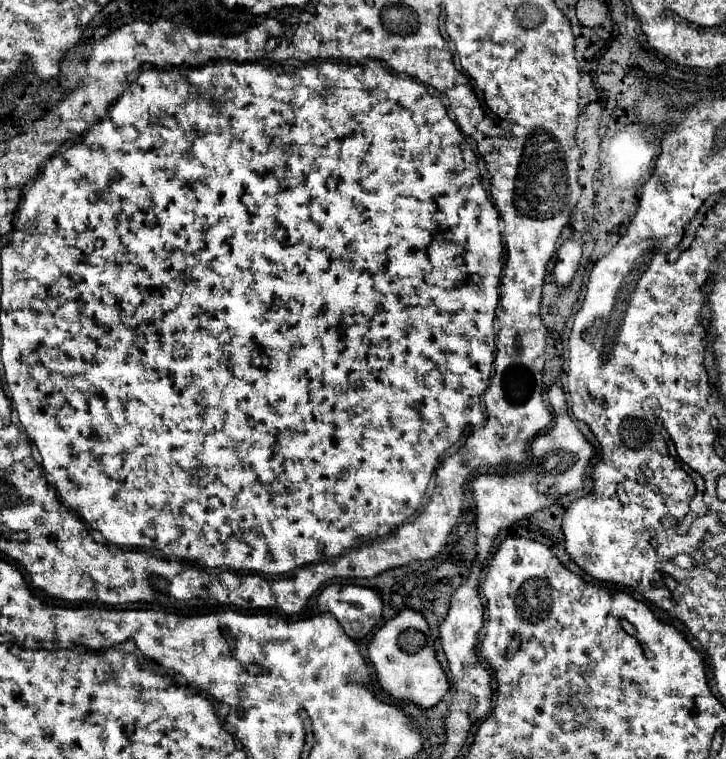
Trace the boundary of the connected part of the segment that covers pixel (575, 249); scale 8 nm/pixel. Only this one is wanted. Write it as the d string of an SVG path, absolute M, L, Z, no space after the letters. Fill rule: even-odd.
M577 236L569 238L561 250L557 252L557 264L555 264L555 282L559 286L567 286L573 280L573 274L577 272L581 260L581 240Z

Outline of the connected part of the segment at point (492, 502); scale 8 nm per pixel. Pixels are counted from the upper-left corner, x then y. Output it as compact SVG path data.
M553 382L547 390L547 400L553 408L553 422L555 426L549 428L545 434L537 436L533 440L533 452L539 460L539 472L537 468L515 472L515 474L483 474L477 476L471 482L475 510L477 510L477 558L489 558L493 550L493 540L497 534L509 526L513 526L517 520L523 520L527 516L533 516L535 512L549 508L555 504L561 496L581 490L585 484L585 470L589 468L591 458L595 456L595 448L589 444L589 440L581 434L581 430L575 426L567 412L565 392L559 382Z

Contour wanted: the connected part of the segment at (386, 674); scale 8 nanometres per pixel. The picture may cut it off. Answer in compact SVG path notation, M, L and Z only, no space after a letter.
M405 608L381 626L369 642L369 660L377 670L381 688L391 696L411 700L421 708L435 706L449 690L449 680L435 658L435 648L429 648L429 638L431 632L423 614L413 608Z

